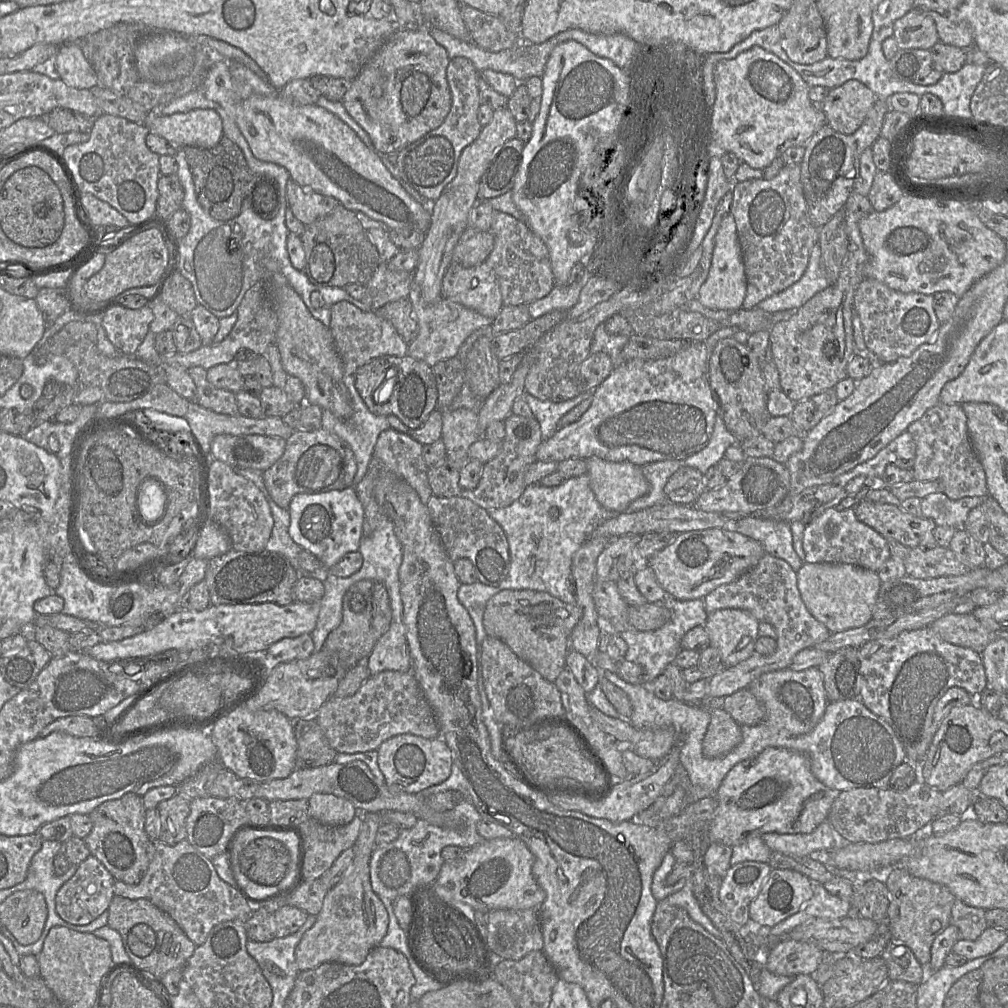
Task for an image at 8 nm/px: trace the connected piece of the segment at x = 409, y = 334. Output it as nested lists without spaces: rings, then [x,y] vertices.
[[[408,298],[389,302],[375,310],[375,313],[389,321],[407,344],[417,337],[419,327]]]

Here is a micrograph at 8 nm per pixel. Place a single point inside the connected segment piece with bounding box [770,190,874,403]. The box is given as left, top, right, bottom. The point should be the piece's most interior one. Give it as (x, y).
(811, 350)

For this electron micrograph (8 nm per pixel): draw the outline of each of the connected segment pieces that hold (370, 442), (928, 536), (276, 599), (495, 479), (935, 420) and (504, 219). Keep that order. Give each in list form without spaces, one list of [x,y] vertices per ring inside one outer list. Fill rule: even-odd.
[[[344,374],[343,381],[350,394],[353,413],[348,419],[341,419],[329,410],[322,410],[322,425],[332,427],[354,450],[360,463],[360,468],[357,466],[360,476],[368,470],[380,433],[390,425],[387,416],[373,414],[368,409],[355,387],[354,375]]]
[[[860,501],[854,508],[857,519],[885,539],[894,539],[908,548],[937,546],[933,530],[937,526],[930,518],[916,517],[899,505]]]
[[[230,550],[208,561],[205,581],[209,589],[210,604],[275,603],[285,606],[293,603],[293,589],[299,574],[289,560],[276,552]]]
[[[510,413],[504,424],[506,437],[502,450],[495,458],[484,464],[478,486],[473,490],[462,489],[460,495],[486,510],[507,507],[523,494],[526,488],[525,471],[530,464],[537,461],[536,453],[543,442],[540,424],[534,416],[524,417]]]
[[[939,402],[911,423],[906,431],[911,434],[916,445],[915,461],[911,468],[914,480],[939,481],[942,492],[951,500],[988,496],[986,475],[972,447],[967,418],[961,405]]]
[[[494,210],[489,231],[494,237],[494,247],[485,263],[498,281],[503,305],[529,305],[547,296],[555,286],[549,251],[528,224]]]

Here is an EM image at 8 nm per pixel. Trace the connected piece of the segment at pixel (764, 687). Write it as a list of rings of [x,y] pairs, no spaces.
[[[789,667],[770,671],[753,680],[747,688],[764,706],[766,715],[763,723],[792,736],[811,732],[822,719],[828,704],[823,676],[817,667],[801,671]]]

